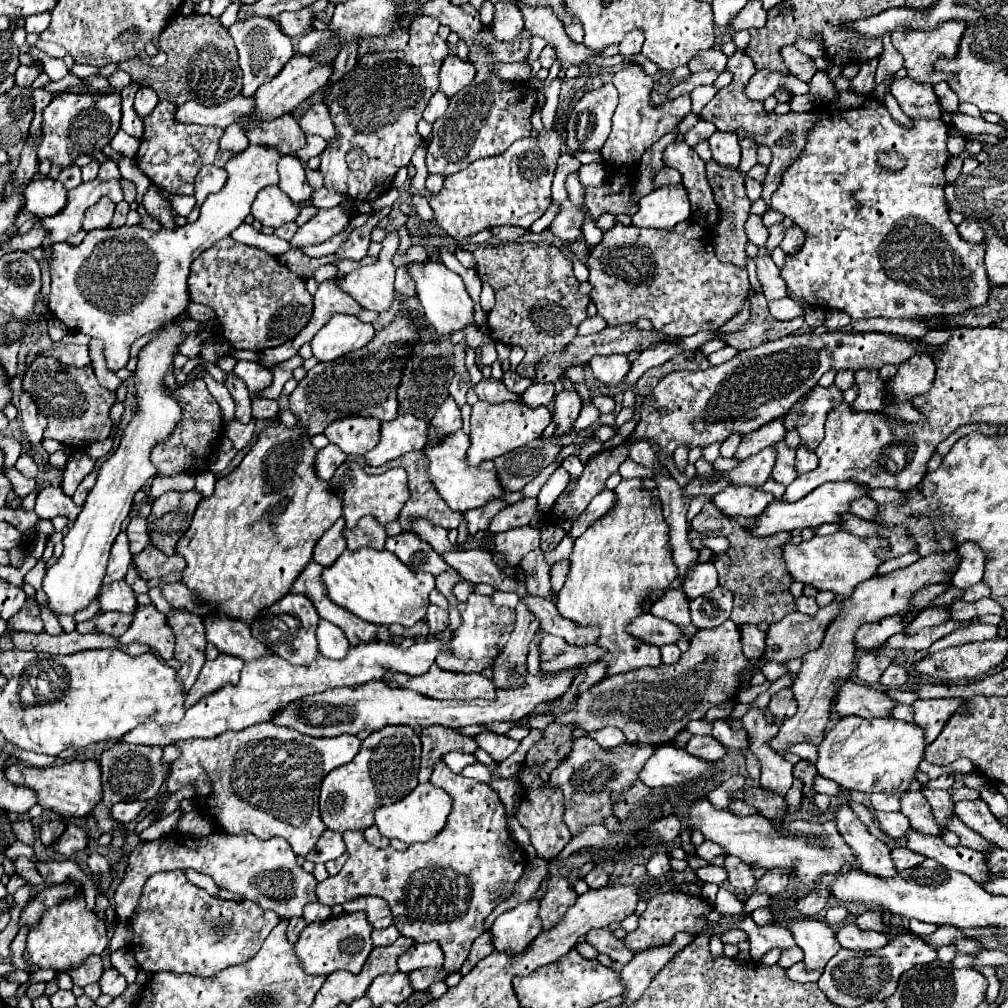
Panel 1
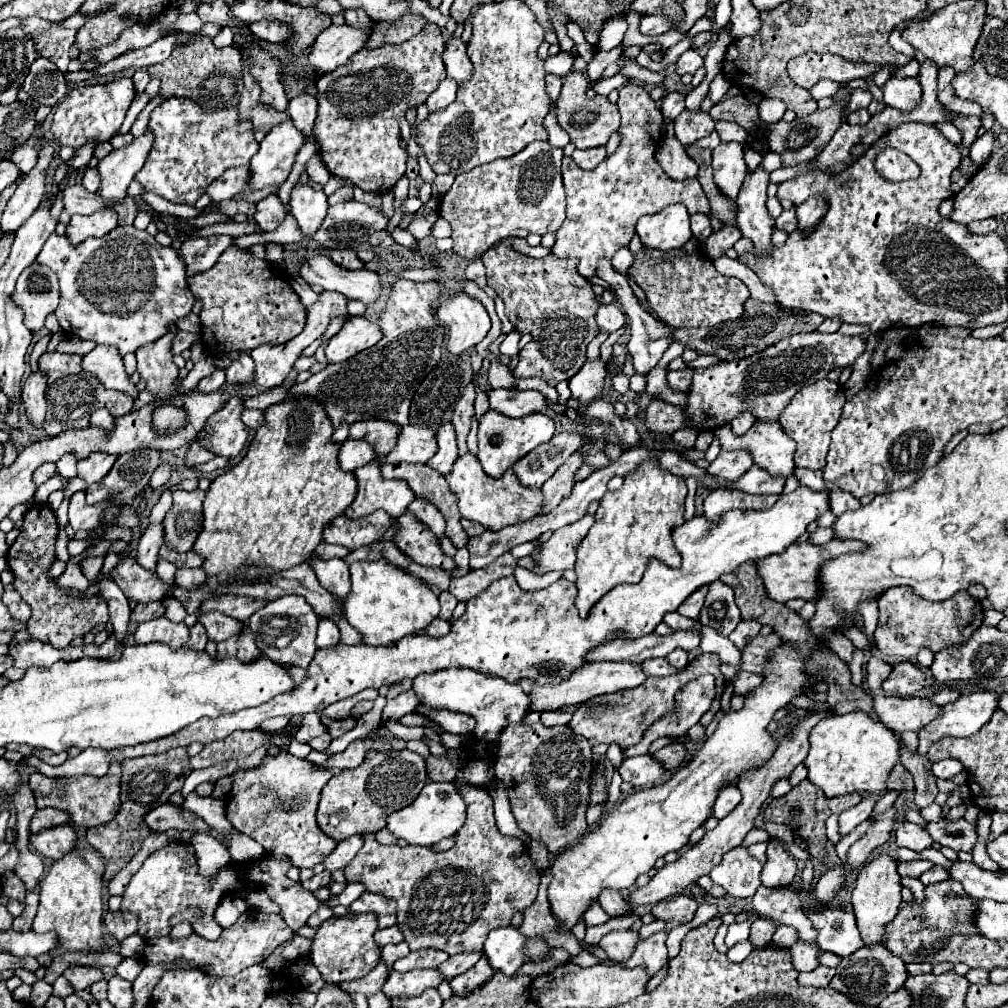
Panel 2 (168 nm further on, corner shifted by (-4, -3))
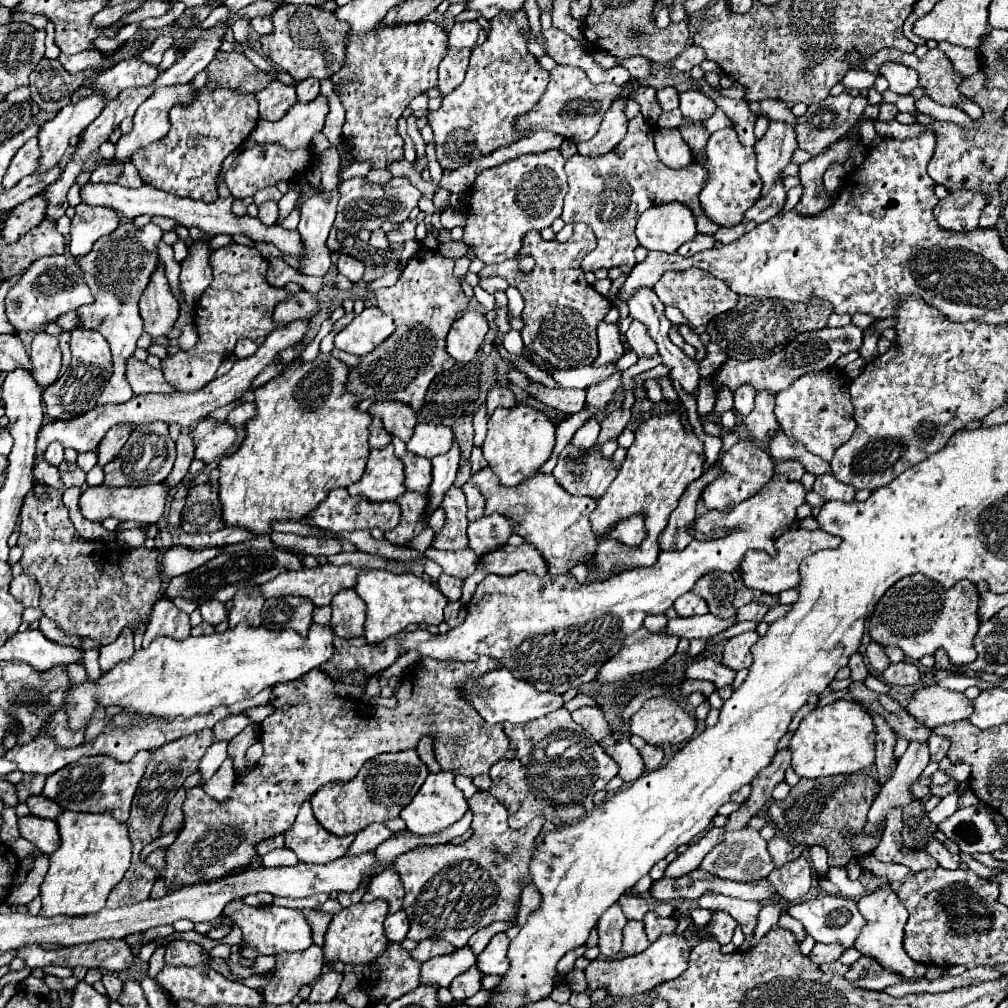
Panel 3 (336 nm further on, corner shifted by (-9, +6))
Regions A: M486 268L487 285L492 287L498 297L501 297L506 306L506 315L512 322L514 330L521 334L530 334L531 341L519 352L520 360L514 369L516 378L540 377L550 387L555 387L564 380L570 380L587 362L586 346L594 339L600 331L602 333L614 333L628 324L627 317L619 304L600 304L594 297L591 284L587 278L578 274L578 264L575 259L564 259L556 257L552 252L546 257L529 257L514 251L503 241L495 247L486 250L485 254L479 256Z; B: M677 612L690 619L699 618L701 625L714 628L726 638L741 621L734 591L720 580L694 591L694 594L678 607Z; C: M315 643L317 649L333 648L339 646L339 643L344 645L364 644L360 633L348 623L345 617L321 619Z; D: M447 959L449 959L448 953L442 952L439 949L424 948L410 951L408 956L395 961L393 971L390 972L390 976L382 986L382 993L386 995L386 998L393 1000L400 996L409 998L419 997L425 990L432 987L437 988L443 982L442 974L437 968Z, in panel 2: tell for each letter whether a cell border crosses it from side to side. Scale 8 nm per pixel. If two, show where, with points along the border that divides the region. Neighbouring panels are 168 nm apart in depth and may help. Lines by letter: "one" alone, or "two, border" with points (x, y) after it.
A: two, border (600, 304), (594, 316), (599, 331)
B: two, border (708, 587), (698, 614), (699, 617)
C: two, border (330, 617), (337, 625), (341, 642)
D: two, border (436, 968), (407, 970), (405, 972), (393, 970)

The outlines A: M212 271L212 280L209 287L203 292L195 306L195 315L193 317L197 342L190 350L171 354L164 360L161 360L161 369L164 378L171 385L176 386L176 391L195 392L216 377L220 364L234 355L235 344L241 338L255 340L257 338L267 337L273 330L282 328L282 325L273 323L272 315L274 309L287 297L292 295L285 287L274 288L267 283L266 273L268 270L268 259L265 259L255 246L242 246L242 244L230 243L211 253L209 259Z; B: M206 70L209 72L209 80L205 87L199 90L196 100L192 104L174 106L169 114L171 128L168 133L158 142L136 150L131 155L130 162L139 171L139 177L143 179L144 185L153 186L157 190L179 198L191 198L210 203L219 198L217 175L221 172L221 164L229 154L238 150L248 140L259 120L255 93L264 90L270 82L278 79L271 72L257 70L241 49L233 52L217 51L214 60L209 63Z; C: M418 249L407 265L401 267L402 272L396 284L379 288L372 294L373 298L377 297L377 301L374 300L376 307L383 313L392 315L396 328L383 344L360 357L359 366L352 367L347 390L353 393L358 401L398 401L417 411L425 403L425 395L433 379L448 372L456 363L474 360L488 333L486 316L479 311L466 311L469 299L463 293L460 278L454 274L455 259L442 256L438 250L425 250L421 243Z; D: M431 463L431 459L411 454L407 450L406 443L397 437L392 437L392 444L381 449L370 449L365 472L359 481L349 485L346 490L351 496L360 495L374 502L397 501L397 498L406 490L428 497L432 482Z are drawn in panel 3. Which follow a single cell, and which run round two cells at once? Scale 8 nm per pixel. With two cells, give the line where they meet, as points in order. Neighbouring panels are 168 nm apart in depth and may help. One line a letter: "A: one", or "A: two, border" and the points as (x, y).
A: one
B: two, border (205, 85), (220, 85), (239, 92), (250, 92), (253, 95)
C: two, border (466, 311), (450, 325), (445, 337), (444, 349), (456, 362)
D: two, border (392, 444), (394, 455), (402, 463), (403, 483), (406, 489)

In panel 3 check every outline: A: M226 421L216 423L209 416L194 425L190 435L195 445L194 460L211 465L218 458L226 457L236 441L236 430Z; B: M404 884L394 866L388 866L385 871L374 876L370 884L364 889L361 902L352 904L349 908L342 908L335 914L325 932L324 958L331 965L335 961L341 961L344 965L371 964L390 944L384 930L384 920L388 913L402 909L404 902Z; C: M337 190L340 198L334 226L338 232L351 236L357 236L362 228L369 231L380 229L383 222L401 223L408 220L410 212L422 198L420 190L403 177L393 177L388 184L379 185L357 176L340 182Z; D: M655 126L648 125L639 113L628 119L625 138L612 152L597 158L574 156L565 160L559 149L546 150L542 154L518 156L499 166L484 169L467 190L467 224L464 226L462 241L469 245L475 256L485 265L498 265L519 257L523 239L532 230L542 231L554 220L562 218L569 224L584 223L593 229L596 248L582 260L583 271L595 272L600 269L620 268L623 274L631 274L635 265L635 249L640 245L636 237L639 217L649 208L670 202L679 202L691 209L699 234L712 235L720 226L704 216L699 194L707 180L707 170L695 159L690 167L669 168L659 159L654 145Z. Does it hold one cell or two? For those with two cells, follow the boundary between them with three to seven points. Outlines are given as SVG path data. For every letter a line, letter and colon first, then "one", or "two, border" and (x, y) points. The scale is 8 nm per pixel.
A: one
B: two, border (361, 902), (377, 898), (382, 899), (387, 905), (388, 912)
C: one
D: two, border (566, 160), (563, 167), (566, 175), (567, 191), (563, 198), (560, 217)

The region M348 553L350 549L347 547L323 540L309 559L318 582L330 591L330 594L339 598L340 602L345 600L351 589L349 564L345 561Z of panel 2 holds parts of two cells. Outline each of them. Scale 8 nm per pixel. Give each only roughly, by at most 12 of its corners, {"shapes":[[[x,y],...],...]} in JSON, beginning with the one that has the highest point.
{"shapes":[[[324,540],[312,553],[312,557],[345,559],[350,549]],[[340,557],[309,560],[322,587],[344,601],[349,564]]]}

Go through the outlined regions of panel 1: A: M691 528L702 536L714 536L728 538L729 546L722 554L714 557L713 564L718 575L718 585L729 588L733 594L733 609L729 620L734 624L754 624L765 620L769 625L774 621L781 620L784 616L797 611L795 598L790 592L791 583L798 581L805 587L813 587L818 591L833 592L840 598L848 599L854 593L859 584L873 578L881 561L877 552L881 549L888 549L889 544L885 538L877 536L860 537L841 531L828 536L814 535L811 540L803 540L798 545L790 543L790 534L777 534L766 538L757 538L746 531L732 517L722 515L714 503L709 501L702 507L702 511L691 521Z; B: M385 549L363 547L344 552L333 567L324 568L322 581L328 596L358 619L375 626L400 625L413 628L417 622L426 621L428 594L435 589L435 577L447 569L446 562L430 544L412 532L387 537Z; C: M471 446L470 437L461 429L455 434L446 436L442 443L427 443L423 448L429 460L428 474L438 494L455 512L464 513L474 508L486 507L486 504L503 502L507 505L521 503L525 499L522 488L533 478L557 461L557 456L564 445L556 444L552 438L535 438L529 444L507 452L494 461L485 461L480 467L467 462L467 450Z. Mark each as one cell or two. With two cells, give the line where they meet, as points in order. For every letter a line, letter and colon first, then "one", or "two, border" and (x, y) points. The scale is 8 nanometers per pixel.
A: two, border (789, 541), (781, 546), (780, 551), (785, 572), (792, 581)
B: two, border (385, 550), (391, 551), (412, 570), (425, 571), (434, 577)
C: two, border (494, 461), (498, 483), (506, 491), (521, 491)

